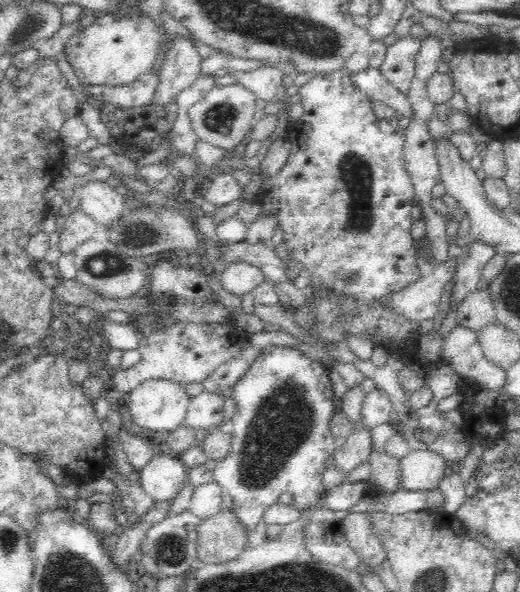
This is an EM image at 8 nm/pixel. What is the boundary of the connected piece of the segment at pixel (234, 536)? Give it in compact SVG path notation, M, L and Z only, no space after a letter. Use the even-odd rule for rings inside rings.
M230 509L201 519L197 528L199 564L220 564L237 557L248 546L245 530Z

